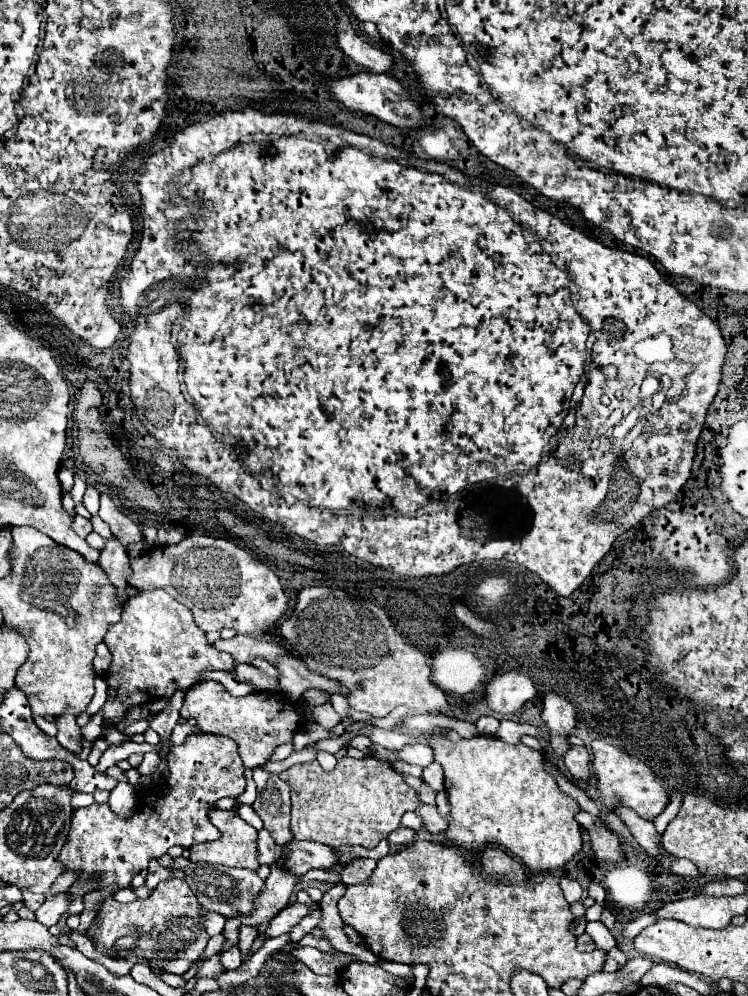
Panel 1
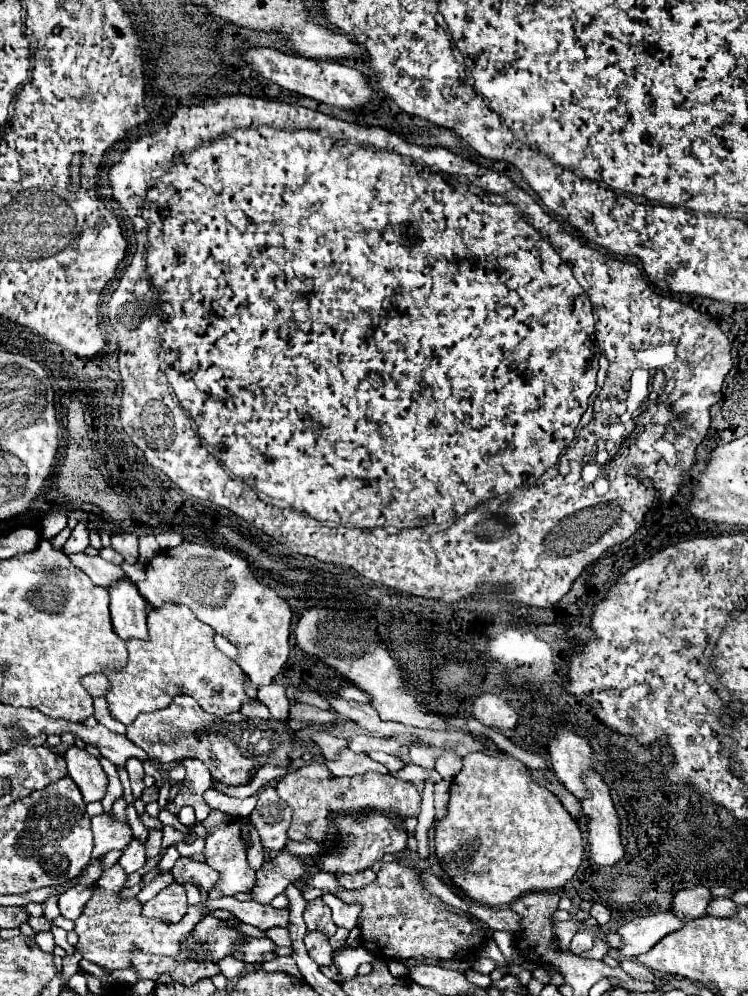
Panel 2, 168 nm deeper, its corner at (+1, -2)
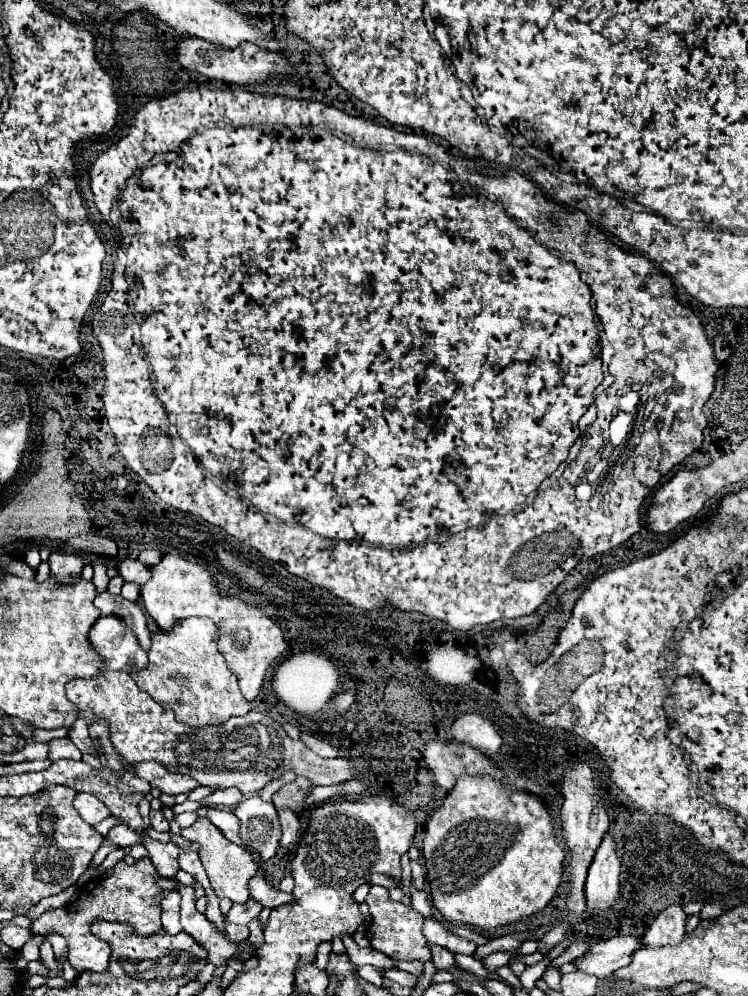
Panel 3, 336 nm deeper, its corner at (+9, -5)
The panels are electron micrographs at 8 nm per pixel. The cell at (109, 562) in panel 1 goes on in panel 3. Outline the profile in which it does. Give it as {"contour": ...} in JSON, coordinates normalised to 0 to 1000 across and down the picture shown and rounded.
{"contour":[[[155,617],[134,619],[118,634],[118,642],[142,664],[142,672],[176,674],[198,668],[198,654],[187,652],[176,632],[168,632]]]}

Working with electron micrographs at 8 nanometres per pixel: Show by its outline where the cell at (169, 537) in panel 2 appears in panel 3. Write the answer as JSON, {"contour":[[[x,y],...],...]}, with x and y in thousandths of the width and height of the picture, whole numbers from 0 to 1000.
{"contour":[[[194,551],[187,554],[184,562],[197,569],[203,569],[217,560],[215,555],[207,551]]]}

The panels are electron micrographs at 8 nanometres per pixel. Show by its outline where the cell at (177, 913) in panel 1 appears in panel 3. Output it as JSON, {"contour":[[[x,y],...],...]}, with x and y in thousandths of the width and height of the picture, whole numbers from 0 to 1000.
{"contour":[[[217,895],[214,897],[217,911],[217,929],[225,937],[241,937],[241,897],[238,895]]]}

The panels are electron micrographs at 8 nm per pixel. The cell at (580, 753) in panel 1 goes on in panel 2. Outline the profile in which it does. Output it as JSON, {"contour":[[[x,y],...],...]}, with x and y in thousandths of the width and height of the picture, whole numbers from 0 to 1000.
{"contour":[[[789,775],[783,781],[789,801],[778,805],[778,815],[786,821],[786,855],[799,869],[821,869],[832,863],[834,851],[829,841],[829,821],[816,801],[816,793],[805,779]]]}

